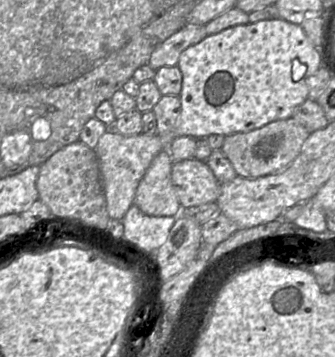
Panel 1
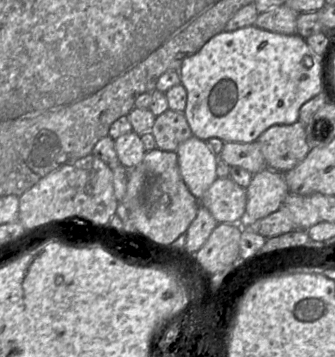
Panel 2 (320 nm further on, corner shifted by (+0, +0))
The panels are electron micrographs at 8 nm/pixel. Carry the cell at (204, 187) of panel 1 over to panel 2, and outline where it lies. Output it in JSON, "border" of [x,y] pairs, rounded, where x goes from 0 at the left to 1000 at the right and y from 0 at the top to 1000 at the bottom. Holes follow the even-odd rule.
{"border":[[[687,496],[648,499],[594,566],[651,625],[713,627],[731,613],[734,529]]]}

